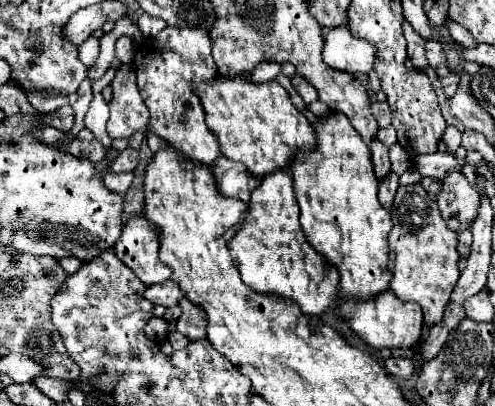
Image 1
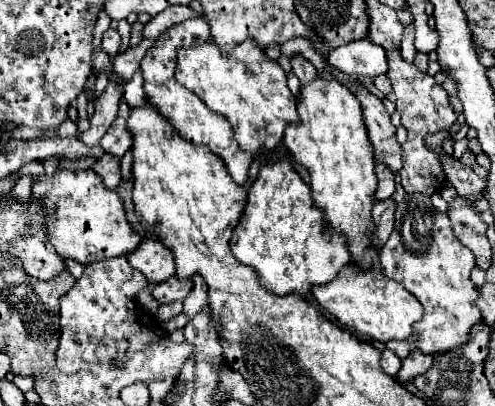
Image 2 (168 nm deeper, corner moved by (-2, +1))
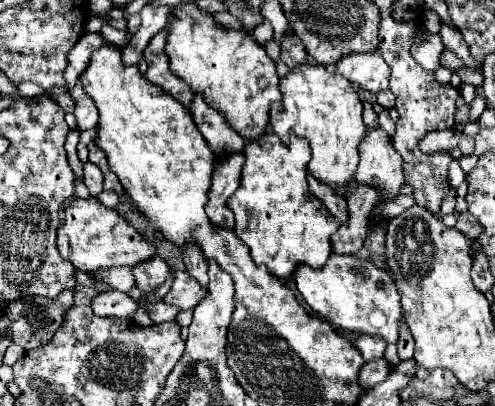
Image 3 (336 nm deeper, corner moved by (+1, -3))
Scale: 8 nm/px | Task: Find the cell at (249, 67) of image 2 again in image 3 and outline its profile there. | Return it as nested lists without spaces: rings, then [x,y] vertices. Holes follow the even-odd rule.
[[[194,4],[174,8],[174,14],[178,18],[168,24],[170,36],[166,40],[170,72],[184,80],[194,94],[200,94],[208,106],[218,110],[244,140],[252,142],[264,136],[270,106],[282,100],[276,64],[266,50],[256,44],[248,32],[222,28],[210,14],[200,12]]]

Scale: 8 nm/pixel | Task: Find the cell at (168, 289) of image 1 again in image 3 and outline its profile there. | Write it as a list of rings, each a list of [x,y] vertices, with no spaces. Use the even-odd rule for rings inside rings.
[[[176,272],[172,288],[162,300],[166,304],[178,306],[180,310],[186,310],[186,308],[194,308],[204,296],[206,296],[206,288],[200,288],[200,284],[196,284],[196,280],[188,276],[188,272]]]

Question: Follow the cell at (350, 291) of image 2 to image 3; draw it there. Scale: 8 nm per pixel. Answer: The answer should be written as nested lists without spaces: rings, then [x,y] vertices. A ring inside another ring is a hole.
[[[332,254],[330,262],[320,270],[314,270],[306,264],[298,266],[294,280],[306,304],[332,326],[360,334],[376,334],[388,344],[398,342],[402,320],[400,292],[394,284],[394,278],[384,268],[378,268],[352,254]]]

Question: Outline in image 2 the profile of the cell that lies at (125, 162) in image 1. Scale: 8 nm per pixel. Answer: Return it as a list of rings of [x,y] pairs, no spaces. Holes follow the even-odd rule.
[[[103,154],[101,158],[95,160],[93,164],[93,172],[97,176],[103,178],[103,184],[107,184],[107,188],[115,190],[121,182],[121,172],[119,172],[119,160],[115,160],[115,156]]]

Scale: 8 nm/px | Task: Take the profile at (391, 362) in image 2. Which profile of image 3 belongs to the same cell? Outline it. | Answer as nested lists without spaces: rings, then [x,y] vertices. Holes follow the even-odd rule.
[[[378,358],[378,360],[372,360],[372,362],[366,362],[362,372],[360,372],[360,382],[364,384],[364,388],[372,388],[380,382],[384,382],[390,374],[392,366],[388,364],[386,358]]]

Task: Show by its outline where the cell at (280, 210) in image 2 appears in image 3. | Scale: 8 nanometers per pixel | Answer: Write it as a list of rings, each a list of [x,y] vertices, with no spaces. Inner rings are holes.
[[[266,132],[260,140],[248,142],[244,146],[244,168],[242,168],[242,182],[236,194],[228,200],[228,208],[236,216],[234,234],[250,248],[250,256],[254,264],[264,264],[268,272],[280,280],[288,280],[294,276],[300,264],[308,264],[312,268],[322,268],[330,254],[332,242],[330,236],[340,228],[340,222],[326,210],[326,206],[310,194],[306,174],[308,174],[308,142],[306,140],[292,140],[290,146],[284,146],[274,132]]]

